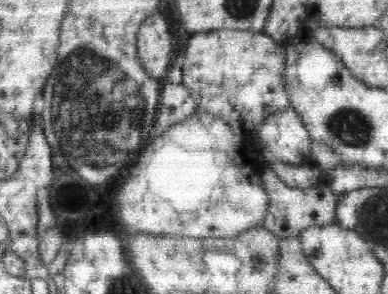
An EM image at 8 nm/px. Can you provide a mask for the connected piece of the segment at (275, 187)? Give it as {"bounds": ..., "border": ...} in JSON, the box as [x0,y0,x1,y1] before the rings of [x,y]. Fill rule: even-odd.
{"bounds":[259,168,339,240],"border":[[[266,168],[261,174],[261,184],[268,195],[269,206],[267,206],[267,214],[263,216],[263,221],[259,226],[273,233],[279,240],[297,237],[306,228],[329,224],[335,218],[335,206],[337,206],[339,195],[331,191],[323,181],[320,181],[317,187],[309,188],[309,190],[290,188],[279,180],[271,169]]]}

